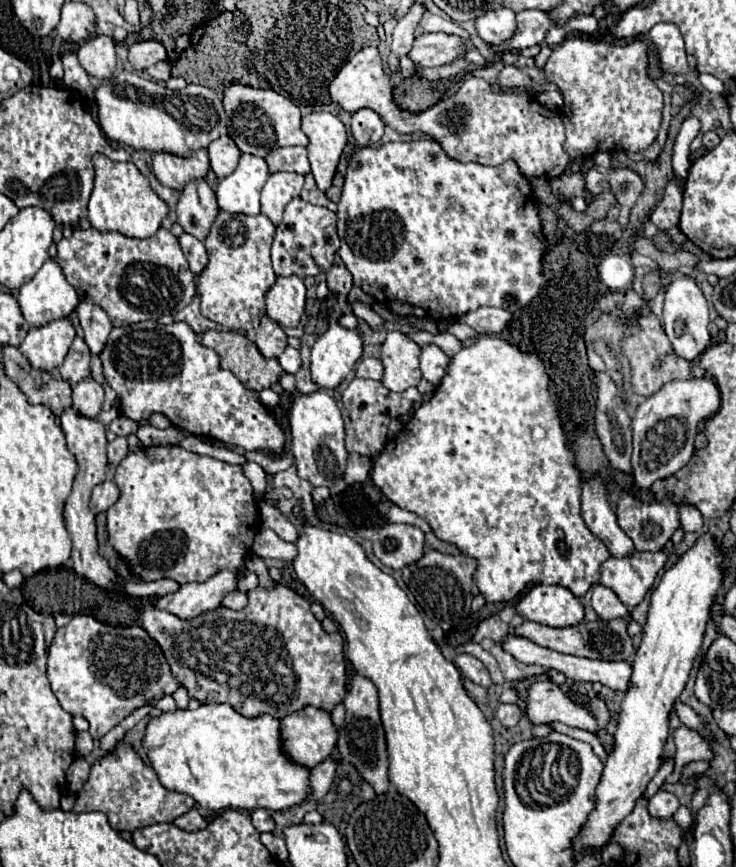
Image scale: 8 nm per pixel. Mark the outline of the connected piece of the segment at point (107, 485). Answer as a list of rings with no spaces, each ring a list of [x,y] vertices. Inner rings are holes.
[[[106,480],[106,482],[102,482],[102,484],[98,484],[98,486],[94,488],[92,500],[90,500],[90,510],[92,510],[94,514],[106,512],[106,510],[118,500],[118,496],[120,496],[118,486],[116,486],[112,480]]]

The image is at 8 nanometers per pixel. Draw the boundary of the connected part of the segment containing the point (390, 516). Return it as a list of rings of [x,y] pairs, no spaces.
[[[392,506],[392,508],[388,510],[388,514],[386,514],[386,520],[412,524],[412,526],[418,526],[420,530],[424,530],[424,532],[430,530],[430,526],[428,526],[428,522],[426,522],[424,518],[420,518],[418,514],[412,514],[410,510],[404,510],[404,508],[400,508],[400,506]]]

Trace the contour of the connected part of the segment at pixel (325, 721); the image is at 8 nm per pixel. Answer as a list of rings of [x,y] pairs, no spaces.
[[[306,706],[304,710],[298,710],[280,720],[280,740],[282,740],[284,754],[292,762],[312,770],[316,764],[320,764],[322,760],[326,760],[330,756],[330,752],[338,740],[338,730],[334,728],[328,712],[318,710],[314,706]]]

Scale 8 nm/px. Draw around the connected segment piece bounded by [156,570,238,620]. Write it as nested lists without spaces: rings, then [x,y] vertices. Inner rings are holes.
[[[222,570],[206,582],[184,584],[178,592],[166,594],[156,600],[156,608],[166,610],[182,620],[196,618],[210,610],[216,610],[222,604],[222,598],[236,588],[238,574]]]

